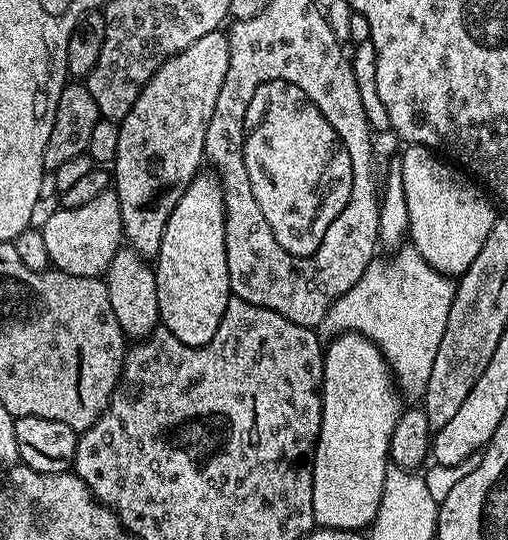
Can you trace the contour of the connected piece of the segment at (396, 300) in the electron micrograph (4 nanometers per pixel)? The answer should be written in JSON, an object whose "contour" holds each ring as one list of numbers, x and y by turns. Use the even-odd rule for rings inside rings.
{"contour":[[412,244,396,249,391,255,388,262,376,260,368,264,361,280,331,305,321,330,327,336,354,332,368,338,385,356,398,389,406,397,408,394,419,400,425,384,429,384,429,372,441,336,445,336,445,320,449,320,455,282,432,268]]}

